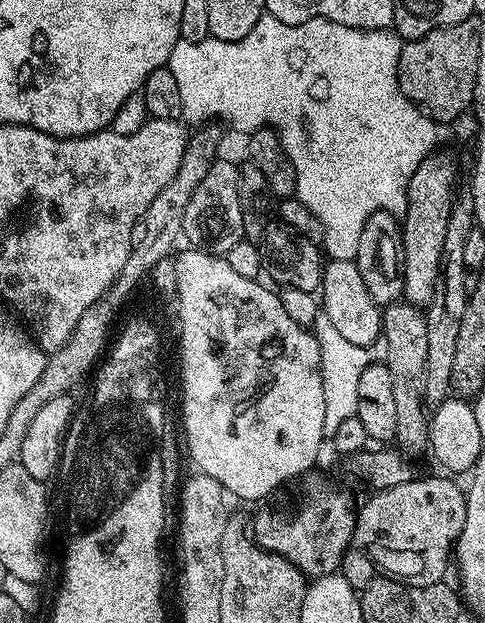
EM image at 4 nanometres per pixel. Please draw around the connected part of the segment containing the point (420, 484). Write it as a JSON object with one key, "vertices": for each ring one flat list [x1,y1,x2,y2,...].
{"vertices":[[414,476,406,484,394,484,394,488,375,491,356,511,354,542,365,550,385,575,405,582,407,586,429,586,445,581,444,569,450,566,450,555,456,539,466,524,466,494,452,476,446,478,420,478]]}

